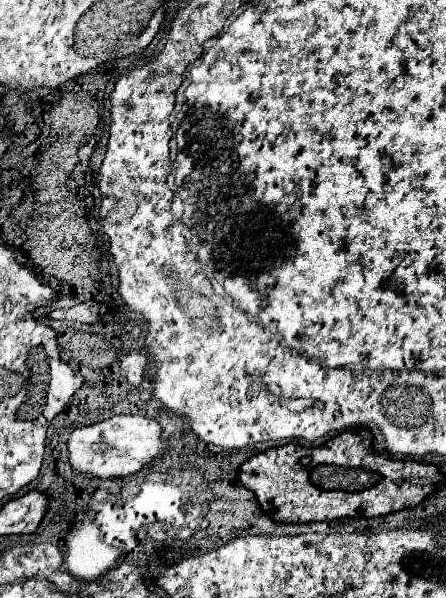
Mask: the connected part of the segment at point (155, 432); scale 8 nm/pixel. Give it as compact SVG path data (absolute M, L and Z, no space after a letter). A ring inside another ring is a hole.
M112 416L98 424L74 430L68 440L72 468L78 472L90 472L98 478L136 474L154 458L164 456L168 448L168 442L162 438L162 426L146 416Z

